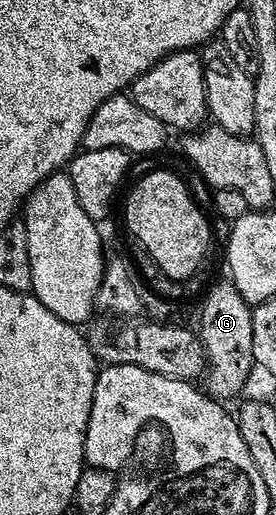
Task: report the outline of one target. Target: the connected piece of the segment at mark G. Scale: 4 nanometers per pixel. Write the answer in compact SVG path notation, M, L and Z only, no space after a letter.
M223 280L207 290L209 293L202 305L198 336L205 353L205 390L209 396L226 401L226 398L234 396L245 385L255 361L252 307L242 299L241 293L229 280Z

